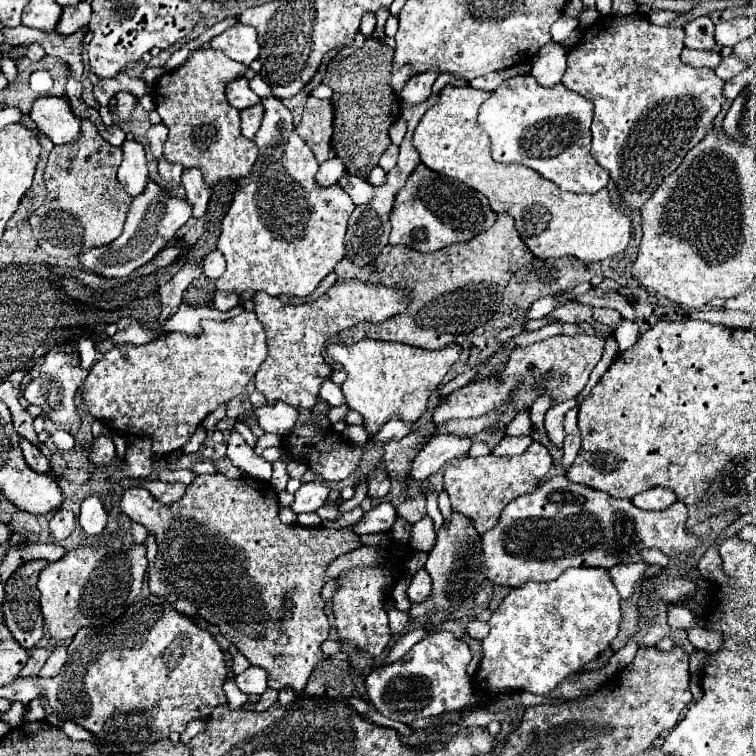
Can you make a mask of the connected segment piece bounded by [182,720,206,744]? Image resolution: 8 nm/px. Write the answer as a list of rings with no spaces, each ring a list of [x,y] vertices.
[[[194,720],[194,722],[190,722],[190,726],[182,732],[182,744],[188,744],[196,734],[200,734],[200,732],[204,732],[206,730],[206,722],[204,720]]]

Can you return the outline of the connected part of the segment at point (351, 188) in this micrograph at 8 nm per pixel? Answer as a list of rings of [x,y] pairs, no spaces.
[[[346,174],[342,178],[342,182],[338,182],[338,184],[344,188],[344,192],[348,192],[348,196],[354,200],[356,206],[368,204],[374,196],[374,186],[368,180],[362,180],[362,178],[356,178],[356,176]]]

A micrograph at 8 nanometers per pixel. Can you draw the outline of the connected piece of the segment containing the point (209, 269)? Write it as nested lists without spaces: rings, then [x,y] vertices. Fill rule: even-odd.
[[[214,250],[204,258],[204,274],[206,274],[206,278],[210,278],[210,280],[220,278],[224,268],[226,268],[226,262],[224,262],[224,256],[222,256],[220,250]]]

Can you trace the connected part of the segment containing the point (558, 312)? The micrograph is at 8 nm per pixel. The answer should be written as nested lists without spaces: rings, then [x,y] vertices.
[[[568,300],[562,306],[554,308],[548,314],[548,318],[556,320],[556,322],[570,322],[570,324],[574,324],[574,322],[590,322],[592,308],[590,306],[584,306],[584,304],[578,304],[574,300]]]

